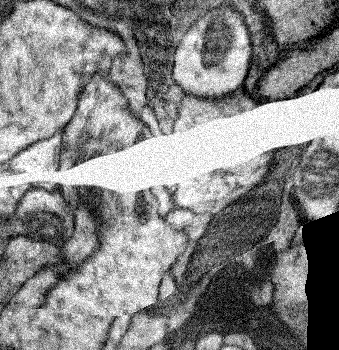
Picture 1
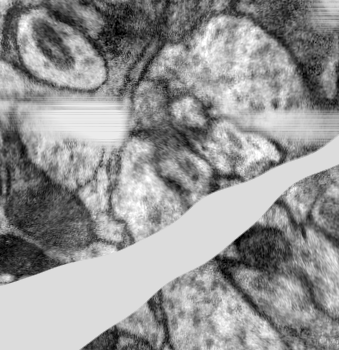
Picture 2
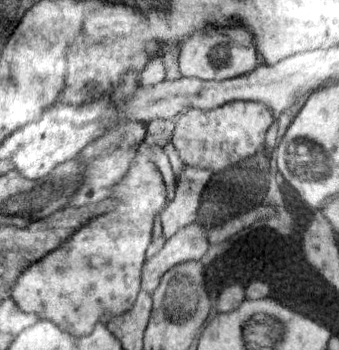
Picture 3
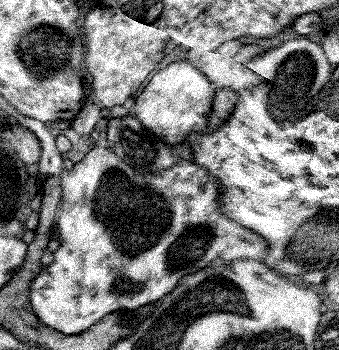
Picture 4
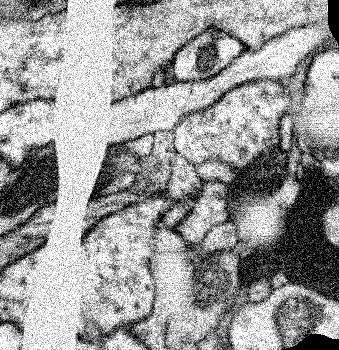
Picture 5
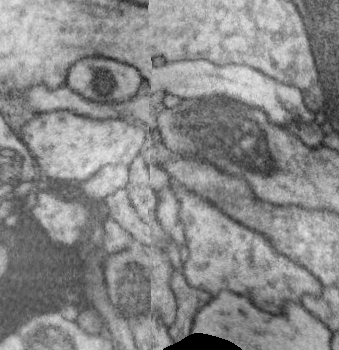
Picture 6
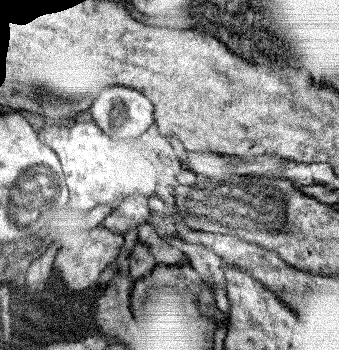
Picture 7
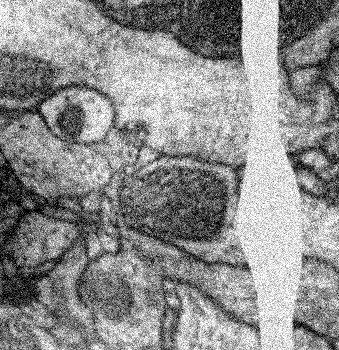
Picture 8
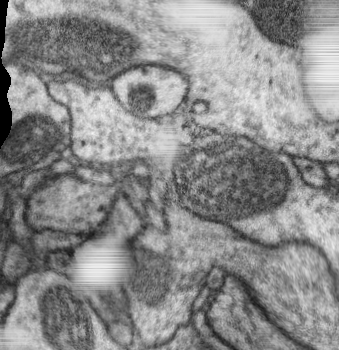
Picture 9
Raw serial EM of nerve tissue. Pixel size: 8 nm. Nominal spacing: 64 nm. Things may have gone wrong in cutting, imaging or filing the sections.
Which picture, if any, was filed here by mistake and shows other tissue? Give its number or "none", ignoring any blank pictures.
4

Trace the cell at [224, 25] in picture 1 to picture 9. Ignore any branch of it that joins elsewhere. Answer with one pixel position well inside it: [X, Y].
[150, 92]

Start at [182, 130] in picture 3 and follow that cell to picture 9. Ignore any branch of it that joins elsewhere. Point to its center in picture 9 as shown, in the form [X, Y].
[103, 134]

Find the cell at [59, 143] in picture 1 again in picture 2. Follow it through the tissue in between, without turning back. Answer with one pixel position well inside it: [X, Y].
[233, 153]

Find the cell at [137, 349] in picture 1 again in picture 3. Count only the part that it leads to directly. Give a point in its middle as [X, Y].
[191, 243]

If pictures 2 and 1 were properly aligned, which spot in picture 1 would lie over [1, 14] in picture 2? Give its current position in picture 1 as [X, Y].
[262, 22]

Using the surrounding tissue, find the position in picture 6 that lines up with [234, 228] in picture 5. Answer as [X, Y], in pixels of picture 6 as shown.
[110, 237]

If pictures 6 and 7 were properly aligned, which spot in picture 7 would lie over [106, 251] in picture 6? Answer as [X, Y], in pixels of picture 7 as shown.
[135, 282]

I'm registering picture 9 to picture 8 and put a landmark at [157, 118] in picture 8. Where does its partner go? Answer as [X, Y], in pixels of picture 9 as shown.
[223, 97]

